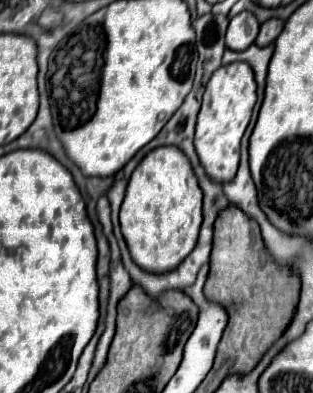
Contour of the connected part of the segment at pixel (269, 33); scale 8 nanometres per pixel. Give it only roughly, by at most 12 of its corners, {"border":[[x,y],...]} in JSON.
{"border":[[285,20],[263,22],[255,44],[267,46],[281,34]]}

